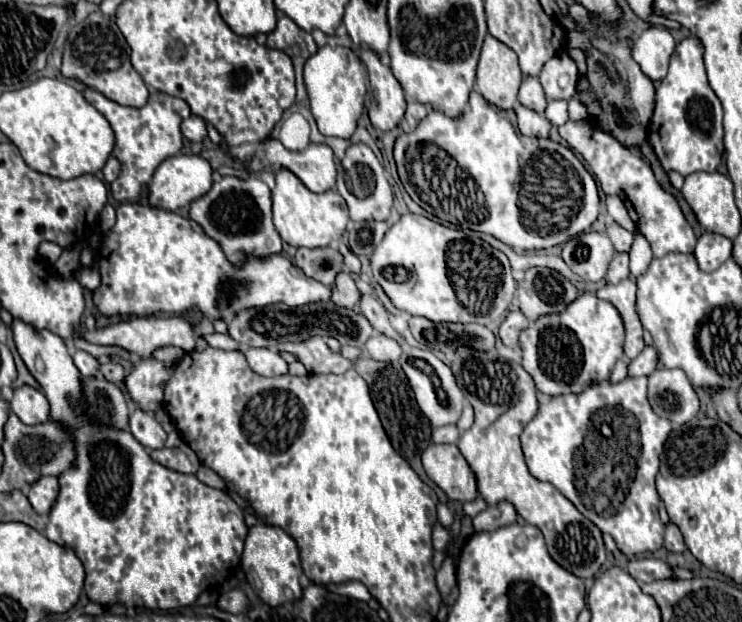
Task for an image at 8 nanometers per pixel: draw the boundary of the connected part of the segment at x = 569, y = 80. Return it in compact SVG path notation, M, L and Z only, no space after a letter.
M559 52L551 60L545 62L539 80L549 100L555 98L571 98L575 96L577 84L577 66L567 52Z

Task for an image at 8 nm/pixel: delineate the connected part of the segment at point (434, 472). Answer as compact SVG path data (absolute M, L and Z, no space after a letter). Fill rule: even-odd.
M431 444L423 454L427 476L455 502L471 502L479 496L477 478L455 444Z

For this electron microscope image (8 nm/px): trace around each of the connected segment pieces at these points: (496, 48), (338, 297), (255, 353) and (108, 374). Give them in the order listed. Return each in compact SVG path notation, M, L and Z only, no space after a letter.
M487 36L477 66L477 92L497 108L511 110L517 102L521 80L517 54L497 38Z
M341 272L341 276L337 276L331 288L331 300L343 308L355 308L359 304L359 290L355 286L353 294L353 278L347 272Z
M245 348L243 352L251 370L261 376L279 376L287 372L287 362L279 352L273 352L269 348Z
M115 362L103 364L103 366L101 366L101 374L105 376L105 380L109 380L109 382L113 382L113 384L123 382L123 378L125 378L123 366L121 366L121 364L115 364Z

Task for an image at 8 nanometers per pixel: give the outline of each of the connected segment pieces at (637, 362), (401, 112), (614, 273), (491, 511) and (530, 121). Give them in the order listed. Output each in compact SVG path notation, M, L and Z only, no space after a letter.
M651 344L635 360L629 362L629 376L649 376L659 364L659 352Z
M363 46L361 50L357 50L357 54L361 56L363 64L369 70L371 92L377 102L377 108L373 112L369 112L369 120L371 120L373 128L377 128L381 132L389 132L389 130L397 128L405 116L407 102L405 102L403 88L401 88L399 80L393 76L391 68L381 64L377 52Z
M619 252L611 264L609 264L609 272L607 272L607 282L617 284L623 278L629 276L629 254L627 252Z
M499 502L495 506L489 506L487 510L479 512L473 518L473 526L477 532L485 532L485 530L497 530L509 524L515 524L517 520L517 510L513 508L511 502Z
M517 104L515 106L515 116L517 116L517 126L523 136L537 136L537 138L547 138L551 122L537 116L533 110Z

